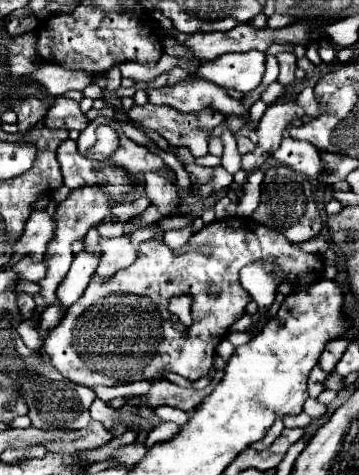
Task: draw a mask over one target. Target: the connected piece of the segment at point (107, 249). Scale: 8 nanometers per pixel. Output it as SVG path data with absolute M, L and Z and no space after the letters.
M121 235L115 239L101 239L101 263L97 267L97 273L107 279L115 271L129 267L137 259L137 249L131 243L129 235Z

